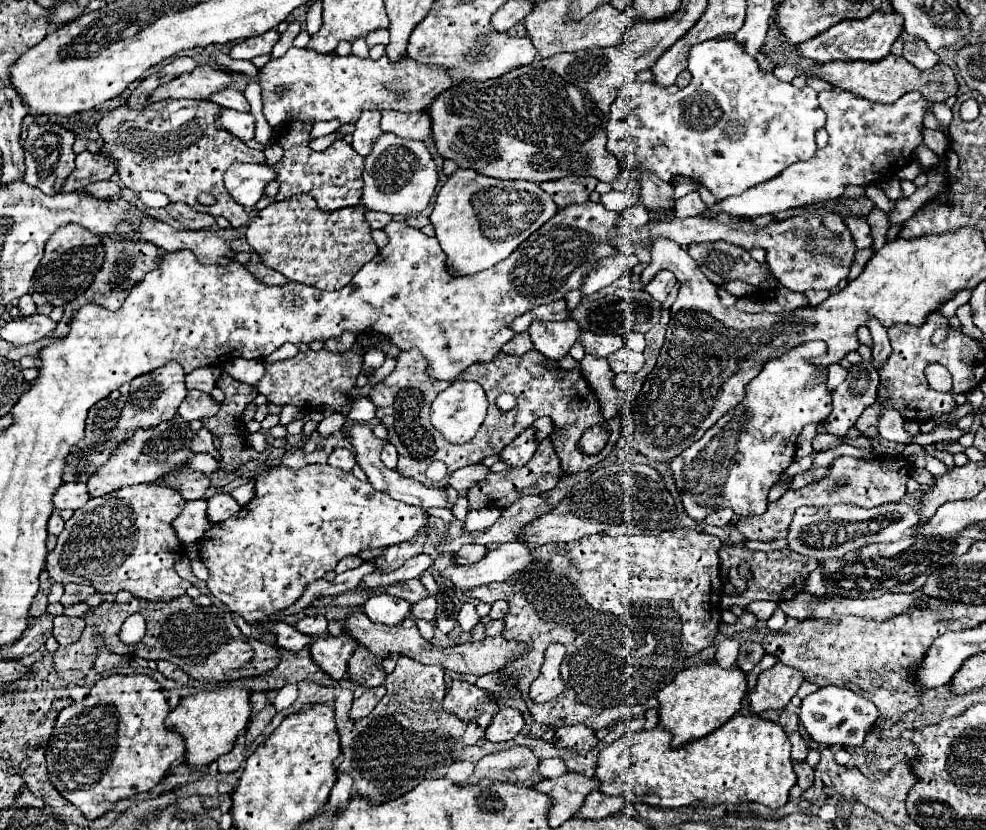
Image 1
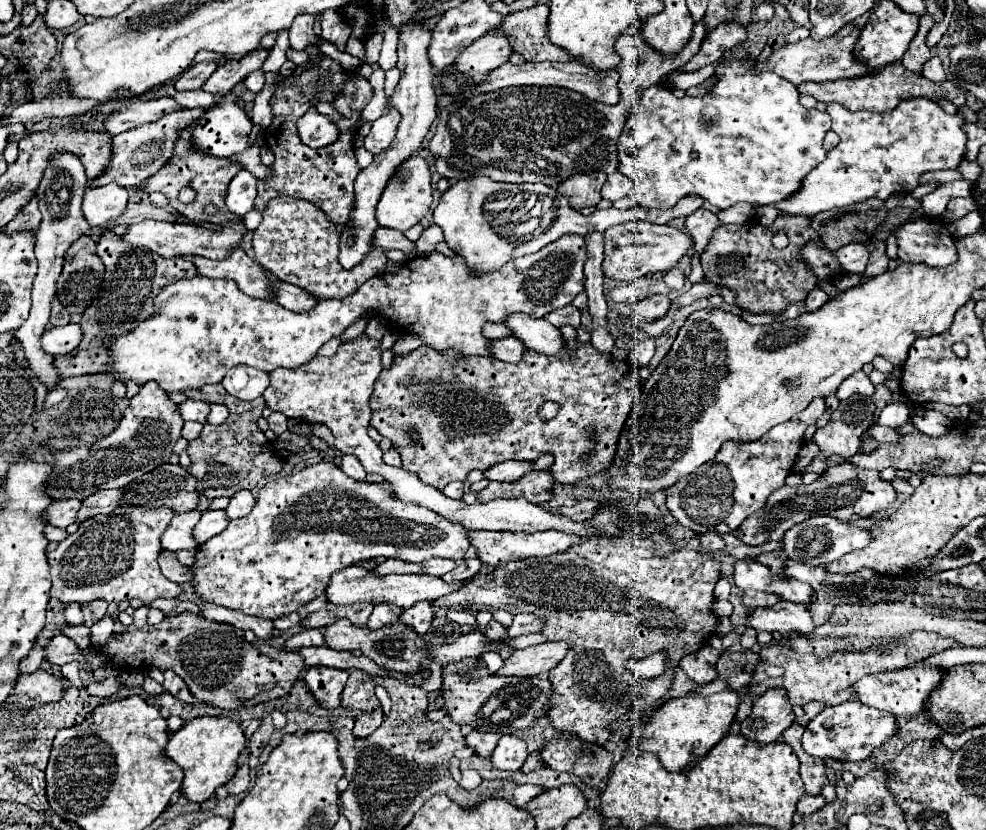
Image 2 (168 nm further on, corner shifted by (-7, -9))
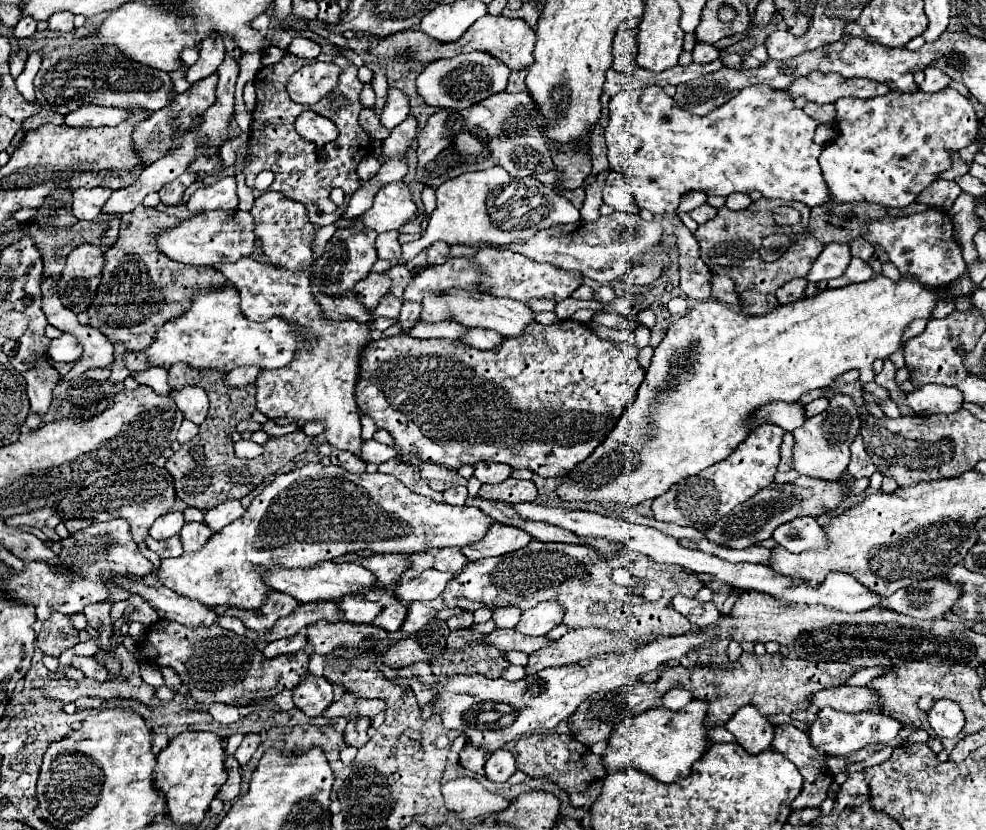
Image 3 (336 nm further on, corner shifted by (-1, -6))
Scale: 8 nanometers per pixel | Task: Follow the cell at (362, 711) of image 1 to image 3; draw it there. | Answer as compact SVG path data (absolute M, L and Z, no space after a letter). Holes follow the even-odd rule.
M354 718L348 722L346 730L344 730L344 740L346 744L360 748L368 742L368 728L370 728L370 720L368 718Z

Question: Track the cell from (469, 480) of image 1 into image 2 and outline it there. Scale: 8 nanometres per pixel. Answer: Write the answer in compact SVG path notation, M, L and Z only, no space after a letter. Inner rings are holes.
M460 481L448 483L448 485L442 489L442 493L444 493L446 497L450 497L450 499L462 499L462 495L464 495L464 485L462 485Z

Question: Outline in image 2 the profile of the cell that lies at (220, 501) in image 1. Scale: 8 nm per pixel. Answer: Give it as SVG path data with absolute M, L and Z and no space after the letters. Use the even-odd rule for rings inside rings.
M208 511L202 515L202 519L198 521L196 529L194 529L194 537L196 537L196 543L202 545L204 541L208 541L210 537L222 533L226 527L228 527L228 517L226 517L226 511Z

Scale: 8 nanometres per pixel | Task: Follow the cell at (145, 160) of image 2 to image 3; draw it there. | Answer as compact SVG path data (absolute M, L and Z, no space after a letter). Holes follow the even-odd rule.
M218 72L210 74L208 78L204 78L200 82L194 82L184 94L178 94L178 98L170 106L152 112L146 120L142 120L134 128L134 132L132 132L134 152L138 152L138 156L142 158L144 164L152 164L158 158L162 158L162 154L166 154L166 150L170 148L170 144L174 140L174 128L188 130L192 126L194 118L198 118L200 114L204 114L214 104L214 86L216 86L216 82L218 82Z

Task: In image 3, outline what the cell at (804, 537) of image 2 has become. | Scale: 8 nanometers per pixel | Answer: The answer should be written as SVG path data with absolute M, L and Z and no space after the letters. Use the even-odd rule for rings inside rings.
M812 516L790 520L788 524L778 526L778 530L774 530L774 540L792 554L830 546L824 526L820 526L818 520Z

